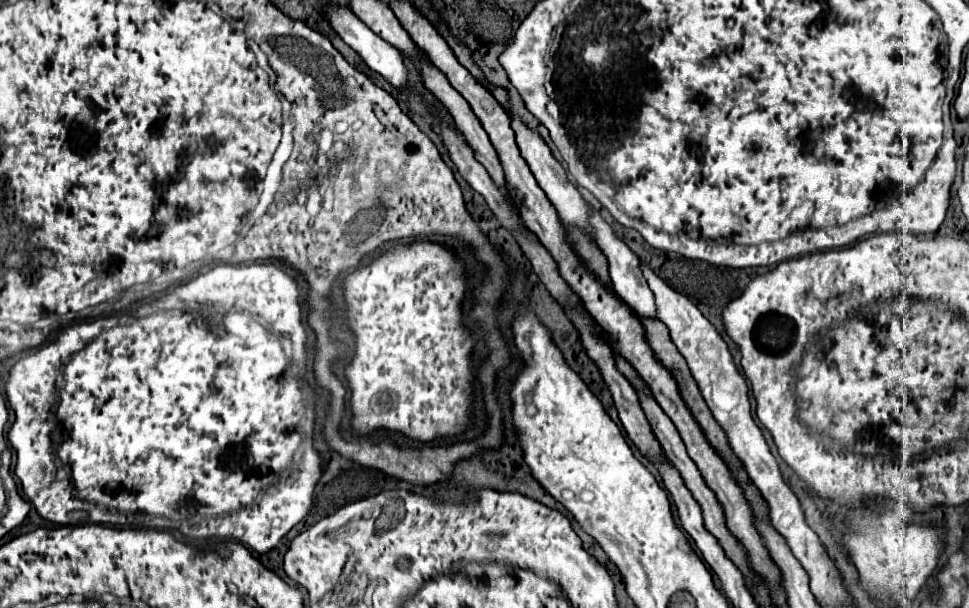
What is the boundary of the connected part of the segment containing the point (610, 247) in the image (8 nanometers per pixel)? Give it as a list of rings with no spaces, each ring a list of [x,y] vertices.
[[[592,211],[592,217],[590,217],[590,225],[594,229],[594,235],[596,235],[596,243],[598,247],[602,249],[602,253],[606,255],[608,259],[608,265],[610,265],[610,279],[612,279],[612,289],[618,293],[618,297],[628,303],[642,319],[658,319],[656,317],[656,301],[654,301],[654,295],[642,275],[642,269],[640,269],[640,259],[612,233],[610,225],[598,215],[598,211]]]

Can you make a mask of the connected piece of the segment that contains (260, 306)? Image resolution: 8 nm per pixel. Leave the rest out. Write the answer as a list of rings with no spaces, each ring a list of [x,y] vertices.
[[[276,261],[240,263],[240,265],[226,265],[226,267],[212,267],[208,273],[192,279],[192,283],[179,285],[176,291],[170,291],[170,296],[161,299],[149,304],[143,302],[136,308],[134,319],[126,325],[116,323],[110,329],[102,327],[98,335],[94,335],[94,323],[74,325],[58,333],[58,337],[50,345],[44,345],[40,349],[30,349],[20,355],[6,381],[6,397],[10,401],[10,407],[16,413],[14,425],[8,433],[8,441],[12,443],[18,455],[14,473],[22,483],[24,495],[36,507],[40,517],[58,525],[74,525],[74,523],[116,525],[122,517],[144,513],[158,515],[158,517],[146,519],[142,525],[134,529],[146,529],[152,525],[154,529],[162,529],[162,525],[166,525],[170,531],[174,531],[174,525],[170,525],[168,519],[185,521],[182,533],[188,541],[208,540],[215,537],[216,539],[230,538],[254,549],[256,553],[268,553],[294,525],[298,525],[310,513],[314,487],[318,485],[318,479],[322,475],[322,459],[313,447],[312,436],[317,396],[303,377],[308,360],[306,351],[308,333],[302,325],[302,295],[298,283],[292,277],[292,273],[286,271]]]

